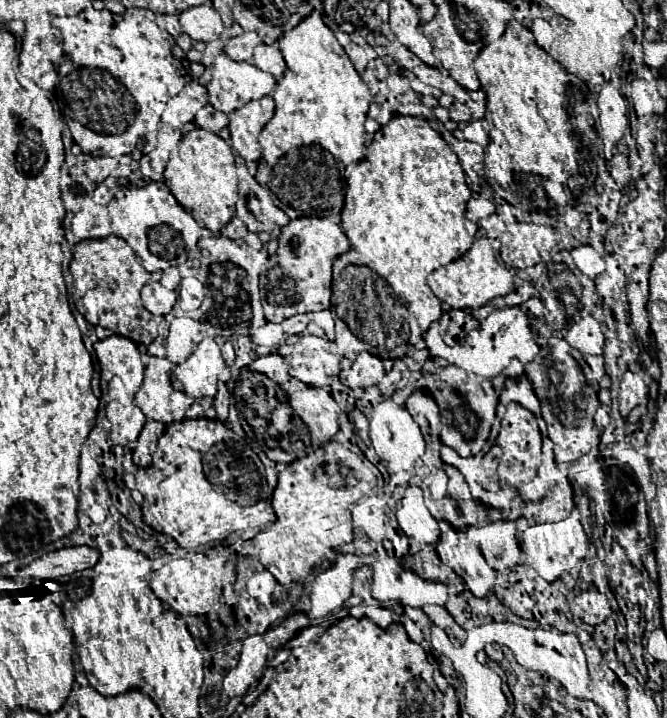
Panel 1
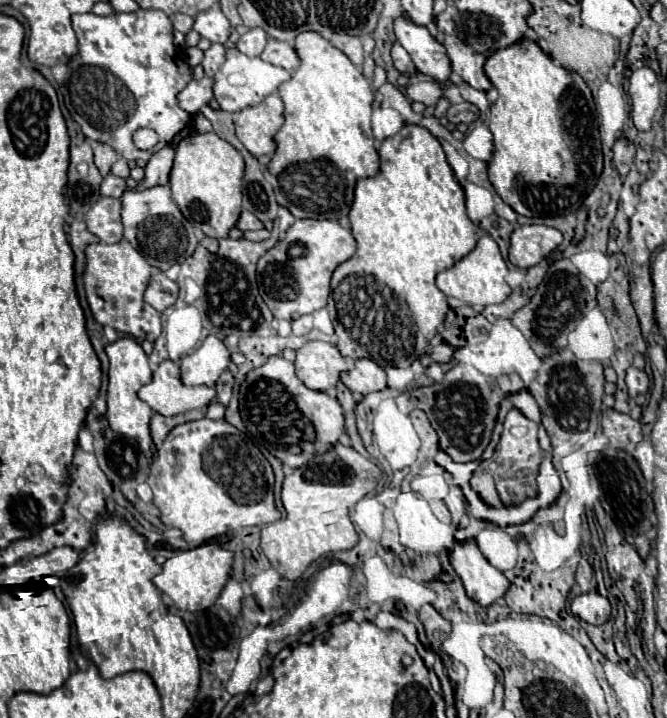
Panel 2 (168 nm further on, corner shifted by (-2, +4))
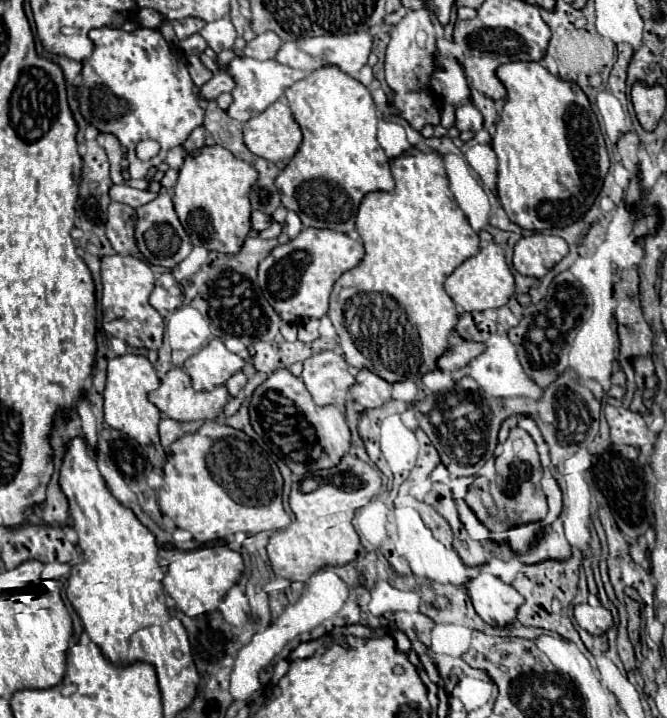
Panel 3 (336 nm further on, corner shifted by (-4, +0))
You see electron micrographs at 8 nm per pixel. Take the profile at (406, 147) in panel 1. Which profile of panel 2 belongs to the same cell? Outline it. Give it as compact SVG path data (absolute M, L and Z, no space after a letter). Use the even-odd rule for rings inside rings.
M405 125L397 135L385 139L379 147L379 157L381 157L381 171L375 175L375 177L367 177L367 179L359 179L357 181L357 187L355 187L355 201L353 201L353 207L351 207L351 213L349 213L349 221L351 221L351 229L353 229L353 237L357 241L357 251L355 251L355 257L359 257L359 267L361 271L339 271L339 273L333 273L333 279L331 279L331 299L333 299L333 309L329 309L329 315L331 315L331 321L333 321L333 327L335 327L335 335L337 335L337 347L341 351L343 357L351 357L351 359L371 359L375 361L379 367L409 367L413 361L421 359L425 349L427 349L427 343L435 337L437 329L443 325L445 321L445 315L449 311L449 305L447 305L447 297L443 291L437 289L435 285L435 275L449 269L451 265L455 265L459 259L463 259L471 249L475 249L475 243L477 243L477 227L471 223L471 219L467 217L467 211L465 211L465 193L461 189L461 185L455 181L453 177L453 171L449 167L449 163L445 161L445 153L443 153L443 147L441 143L423 127L419 125ZM349 279L373 279L379 287L385 287L385 289L349 289Z

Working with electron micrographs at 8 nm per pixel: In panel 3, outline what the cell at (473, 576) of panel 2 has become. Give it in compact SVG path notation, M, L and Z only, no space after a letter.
M479 571L477 577L469 579L467 591L479 617L493 627L513 623L517 619L519 605L525 603L513 585L507 585L499 577L485 571Z

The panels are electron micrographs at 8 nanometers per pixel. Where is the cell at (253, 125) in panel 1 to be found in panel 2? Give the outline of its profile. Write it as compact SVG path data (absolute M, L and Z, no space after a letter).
M269 95L263 103L247 107L233 115L237 137L255 157L275 153L275 133L283 125L283 101Z

